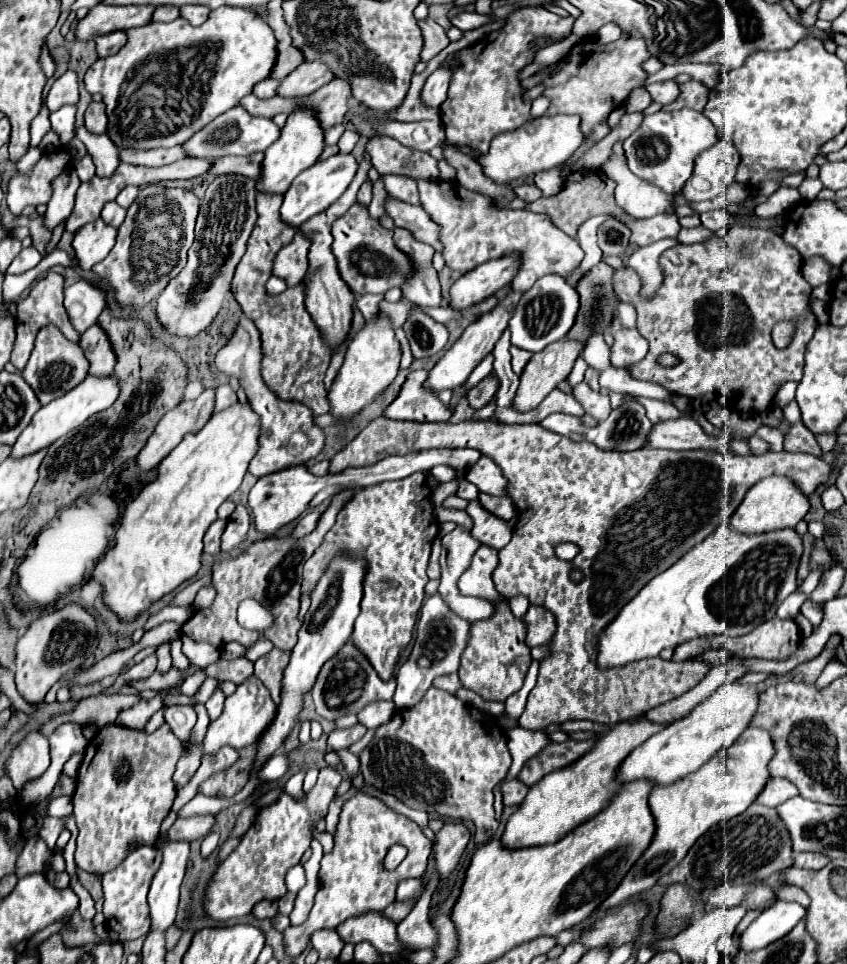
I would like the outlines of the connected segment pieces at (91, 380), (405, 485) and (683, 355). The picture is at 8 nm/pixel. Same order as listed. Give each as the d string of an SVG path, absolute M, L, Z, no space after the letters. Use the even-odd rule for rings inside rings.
M87 376L87 380L83 380L83 384L79 384L79 388L73 388L71 392L67 392L67 396L61 396L59 400L53 400L47 406L41 406L41 410L33 416L31 424L25 428L23 434L19 434L17 442L13 444L11 450L11 458L19 458L19 456L29 456L33 452L45 450L49 448L55 440L59 440L61 436L65 436L67 432L71 432L73 428L81 426L89 416L109 408L115 398L119 396L119 386L115 384L113 376L105 376L105 378L95 378L95 376Z
M423 472L411 474L403 480L393 480L387 484L375 484L371 488L365 488L365 492L359 492L353 496L349 504L339 512L335 526L325 534L323 544L315 550L315 554L307 560L305 572L303 572L303 596L311 596L317 582L329 568L329 562L335 556L365 560L367 572L363 578L363 600L361 600L361 614L355 620L355 630L351 636L351 642L367 656L367 660L373 664L381 680L391 680L399 658L407 644L413 638L413 628L417 624L417 614L421 610L423 598L425 598L425 584L429 582L427 566L431 558L431 544L435 536L439 534L439 522L435 520L435 508L431 502L433 490L427 484L427 476Z
M733 226L729 230L729 234L725 238L709 238L707 242L701 242L701 244L677 244L673 248L669 248L667 252L663 252L661 256L661 264L663 264L663 272L665 272L665 282L663 286L659 288L659 292L655 294L655 298L651 300L643 300L639 296L639 288L641 288L641 280L639 276L635 274L633 268L623 268L623 270L617 270L615 274L615 292L619 292L619 298L621 302L631 302L635 304L637 308L637 330L643 338L649 340L649 354L643 362L635 364L633 368L629 368L629 372L635 376L635 378L643 378L643 380L653 380L653 382L659 382L663 384L667 390L671 390L673 394L681 394L681 396L687 396L687 398L701 398L705 394L715 394L715 403L710 410L717 411L719 408L727 405L731 398L731 404L735 406L735 410L739 412L763 412L767 406L771 406L773 402L773 396L777 394L777 388L787 382L787 380L801 380L803 376L803 352L805 352L805 346L807 342L811 340L815 328L817 328L817 320L815 320L815 314L811 312L809 308L809 284L805 282L803 274L801 274L801 260L799 260L799 252L795 252L791 246L783 244L783 238L777 236L777 234L771 234L771 232L763 232L763 230L757 230L757 228L741 228L741 226ZM785 320L791 320L793 322L793 338L789 342L789 346L785 350L779 350L775 348L773 344L773 338L771 338L771 330L777 322L785 322ZM661 354L675 354L679 358L679 364L677 366L671 366L671 368L665 368L661 366L657 360Z

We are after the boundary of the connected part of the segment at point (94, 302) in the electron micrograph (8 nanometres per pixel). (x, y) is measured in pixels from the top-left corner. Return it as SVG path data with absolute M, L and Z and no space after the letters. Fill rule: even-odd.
M85 280L65 288L65 308L73 328L83 334L91 328L105 308L105 294Z

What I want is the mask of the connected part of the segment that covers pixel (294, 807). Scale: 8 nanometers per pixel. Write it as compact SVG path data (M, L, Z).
M325 766L319 772L319 780L303 802L291 798L289 794L281 794L279 800L267 808L263 808L253 826L243 836L241 844L221 862L217 874L211 880L211 886L205 894L205 910L215 920L231 920L241 918L251 912L251 906L263 898L279 900L287 894L285 874L289 868L299 864L301 856L311 844L311 824L317 816L327 814L327 806L333 800L337 786L341 784L341 774Z

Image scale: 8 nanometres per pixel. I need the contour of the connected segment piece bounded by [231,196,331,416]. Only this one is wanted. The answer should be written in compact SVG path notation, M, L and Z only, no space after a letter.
M257 196L257 224L247 242L247 252L241 258L235 278L231 284L231 294L239 302L243 314L255 322L261 332L263 342L263 364L261 376L265 384L283 400L295 400L307 404L315 416L329 412L327 390L321 382L329 362L331 362L331 346L319 334L317 324L305 308L305 290L307 284L301 280L293 288L287 288L283 294L269 296L265 292L267 280L273 276L273 260L277 252L291 242L293 228L281 222L277 214L277 206L281 206L283 196Z

